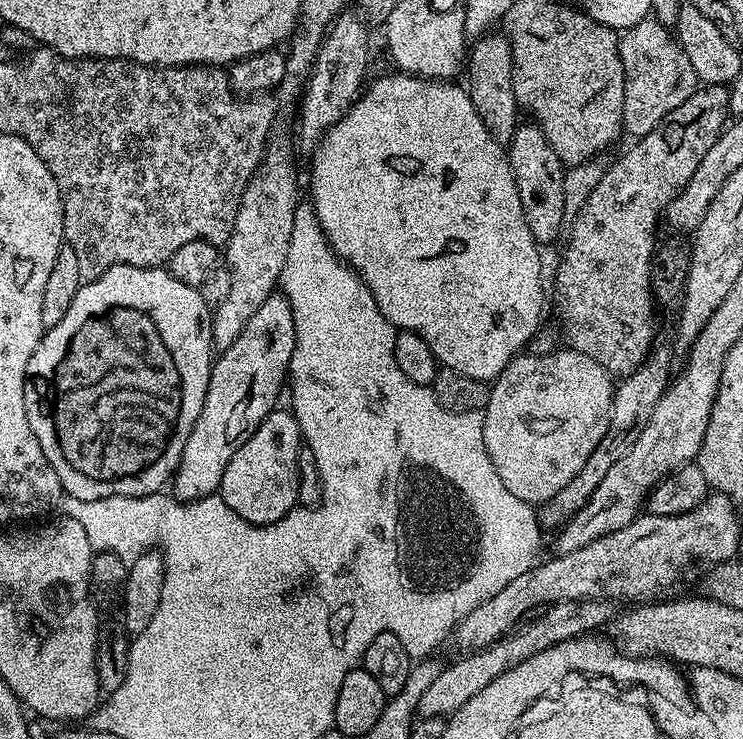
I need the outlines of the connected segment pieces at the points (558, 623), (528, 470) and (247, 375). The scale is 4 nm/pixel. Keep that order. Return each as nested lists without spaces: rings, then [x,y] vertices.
[[[564,600],[561,604],[551,605],[547,611],[540,614],[545,616],[521,623],[508,635],[495,640],[489,648],[481,648],[478,652],[461,655],[459,657],[461,660],[454,661],[449,668],[441,667],[438,678],[434,678],[434,682],[430,682],[430,686],[426,686],[422,694],[419,715],[445,718],[453,716],[458,710],[462,710],[462,706],[466,706],[466,702],[470,702],[470,698],[474,698],[474,694],[490,686],[494,678],[506,674],[506,670],[514,670],[514,666],[522,666],[526,658],[534,658],[534,654],[542,654],[542,650],[558,642],[573,640],[575,636],[583,636],[600,629],[598,627],[604,623],[607,625],[614,616],[612,608],[613,605],[607,600]]]
[[[560,351],[515,356],[491,385],[488,406],[483,409],[484,445],[498,478],[502,478],[506,490],[510,490],[514,498],[522,498],[522,502],[533,506],[554,498],[554,494],[558,494],[558,490],[562,490],[562,486],[586,466],[586,458],[594,454],[594,446],[602,442],[606,426],[610,426],[613,377],[586,354]]]
[[[273,294],[258,306],[254,318],[246,322],[242,334],[213,363],[202,414],[186,438],[180,465],[174,473],[175,499],[181,502],[200,500],[220,488],[222,474],[230,466],[230,458],[258,430],[258,426],[277,407],[280,391],[285,391],[288,363],[296,349],[294,314],[290,302],[282,294]]]

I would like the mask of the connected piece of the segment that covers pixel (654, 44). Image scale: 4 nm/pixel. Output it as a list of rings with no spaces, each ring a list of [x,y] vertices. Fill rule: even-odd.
[[[655,18],[638,22],[620,36],[620,57],[624,71],[623,131],[627,135],[629,132],[632,138],[650,134],[650,130],[668,119],[697,90],[698,81],[690,58],[686,58],[670,28]]]

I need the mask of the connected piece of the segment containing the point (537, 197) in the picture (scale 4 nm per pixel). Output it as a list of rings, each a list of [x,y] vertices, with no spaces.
[[[535,122],[521,123],[514,138],[507,141],[506,151],[518,186],[518,198],[522,198],[522,214],[526,214],[526,226],[530,226],[530,234],[534,234],[537,244],[547,246],[551,240],[559,238],[560,227],[566,219],[564,211],[566,166],[560,161],[558,154],[554,154],[546,134]]]

